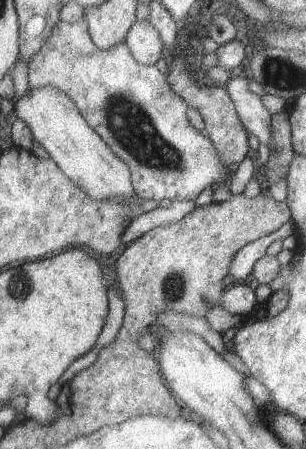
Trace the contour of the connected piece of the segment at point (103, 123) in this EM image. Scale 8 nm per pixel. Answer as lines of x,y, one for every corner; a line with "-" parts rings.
86,16
76,22
60,22
52,32
50,40
36,52
32,62
28,63
28,86
38,90
44,86
54,86
66,92
87,118
88,124
96,126
98,134
106,140
114,154
126,162
132,171
137,196
146,200
194,201
204,190
214,190
219,185
227,185
234,171
234,166
222,162
210,137
202,136
192,126
188,113
191,107
187,100
174,92
167,73
154,64
140,64
128,44
120,42
108,50
96,46
89,30

